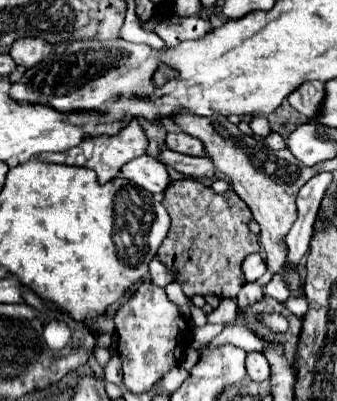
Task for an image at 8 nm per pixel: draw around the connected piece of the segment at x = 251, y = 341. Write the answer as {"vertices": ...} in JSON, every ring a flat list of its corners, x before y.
{"vertices":[[241,326,223,328,223,332,207,348,219,346,223,342,231,342,231,344,243,348,245,352,251,352,251,350,261,350,263,352,263,344,257,340,257,336,253,336,253,332,249,332,247,328,241,328]]}

